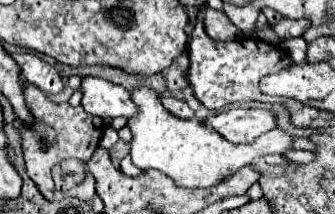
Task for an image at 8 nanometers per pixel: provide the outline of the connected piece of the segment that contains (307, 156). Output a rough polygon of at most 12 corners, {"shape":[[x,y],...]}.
{"shape":[[291,150],[285,154],[297,164],[309,164],[317,156],[307,150]]}

